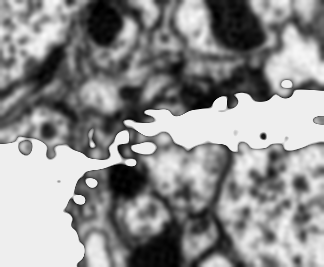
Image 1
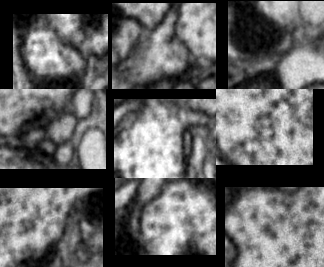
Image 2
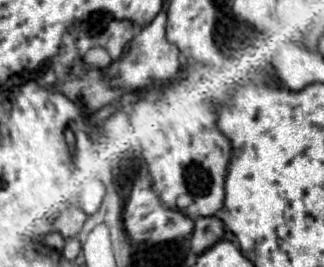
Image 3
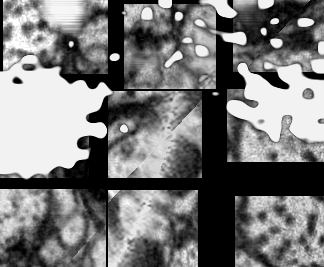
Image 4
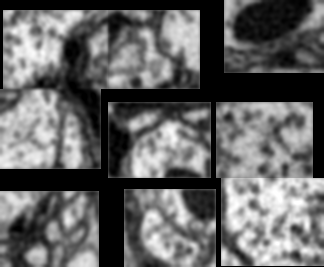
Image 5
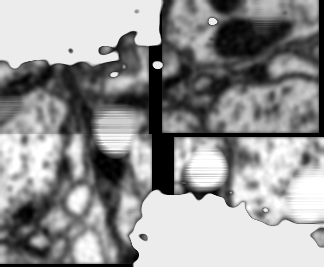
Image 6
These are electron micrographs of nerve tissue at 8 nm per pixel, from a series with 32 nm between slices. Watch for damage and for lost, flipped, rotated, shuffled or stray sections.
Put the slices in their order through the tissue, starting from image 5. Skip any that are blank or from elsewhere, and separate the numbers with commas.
5, 4, 6, 3, 2, 1

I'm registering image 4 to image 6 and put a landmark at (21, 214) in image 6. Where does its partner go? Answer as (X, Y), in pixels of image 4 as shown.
(17, 250)

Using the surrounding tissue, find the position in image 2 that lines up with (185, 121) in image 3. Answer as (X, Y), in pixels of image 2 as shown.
(187, 204)

